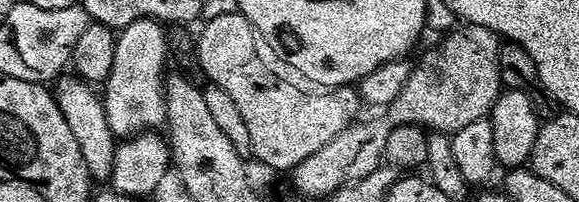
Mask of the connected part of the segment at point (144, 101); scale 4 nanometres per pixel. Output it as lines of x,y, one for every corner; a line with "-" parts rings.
136,19
131,21
131,25
120,28
117,35
117,44
115,45
115,65
111,69
108,79
103,84
103,102
107,110
107,125
111,125
114,136
117,137
132,137
134,135
140,135
142,133
152,132
157,129
157,126
166,122
167,116
165,114
165,76
167,74
167,68
165,68
165,58
169,55
169,43
165,40
166,28
162,24
158,23
155,19

